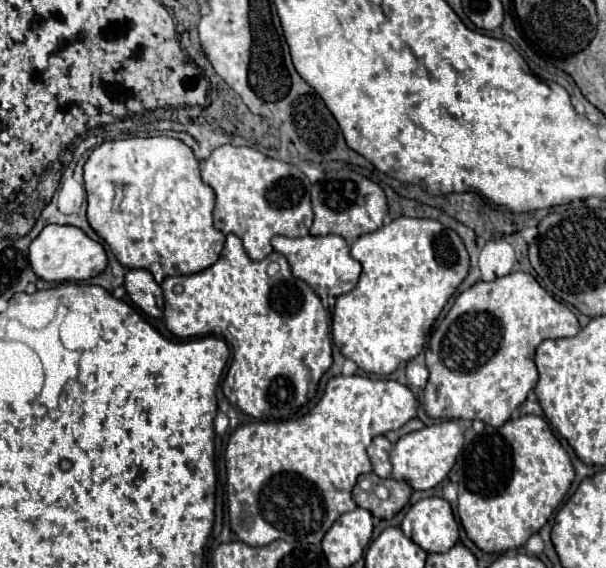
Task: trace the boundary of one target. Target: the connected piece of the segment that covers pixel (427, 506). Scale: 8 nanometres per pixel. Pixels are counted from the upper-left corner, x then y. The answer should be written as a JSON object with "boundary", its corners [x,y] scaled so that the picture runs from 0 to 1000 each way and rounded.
{"boundary":[[[713,873],[680,887],[660,930],[703,972],[743,968],[756,954],[756,919],[733,877]]]}

